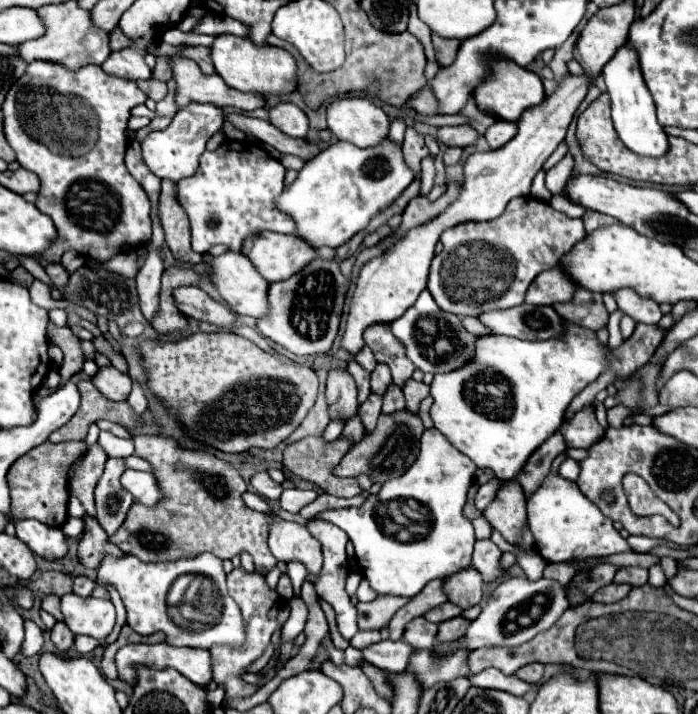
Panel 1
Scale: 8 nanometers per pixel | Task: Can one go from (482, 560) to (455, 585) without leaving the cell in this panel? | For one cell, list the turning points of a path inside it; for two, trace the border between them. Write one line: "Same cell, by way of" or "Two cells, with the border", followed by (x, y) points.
Two cells, with the border (471, 565), (476, 570), (478, 570), (478, 572), (482, 575), (483, 583), (485, 585)

